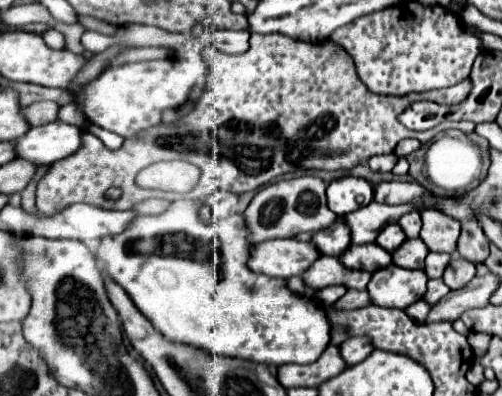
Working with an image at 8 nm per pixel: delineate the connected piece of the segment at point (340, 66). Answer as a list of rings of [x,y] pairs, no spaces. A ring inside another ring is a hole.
[[[252,33],[250,49],[240,55],[226,55],[216,47],[208,47],[204,59],[210,73],[204,95],[196,103],[196,115],[170,125],[154,125],[126,139],[118,151],[106,149],[98,137],[84,133],[84,145],[72,153],[72,157],[50,165],[48,173],[38,181],[38,211],[54,215],[72,203],[92,203],[102,209],[132,209],[134,203],[150,197],[176,201],[180,197],[204,199],[214,191],[246,193],[296,169],[352,169],[374,155],[392,153],[400,139],[412,137],[428,143],[448,129],[448,125],[442,123],[424,133],[408,131],[396,119],[404,103],[420,99],[460,103],[468,97],[472,85],[468,77],[448,89],[432,89],[428,93],[408,93],[404,97],[376,95],[356,77],[354,61],[344,47],[334,45],[330,39],[306,43],[280,33]],[[172,159],[190,161],[200,167],[202,177],[196,191],[180,195],[136,187],[138,171],[152,163]],[[110,187],[122,189],[120,199],[106,199]]]

